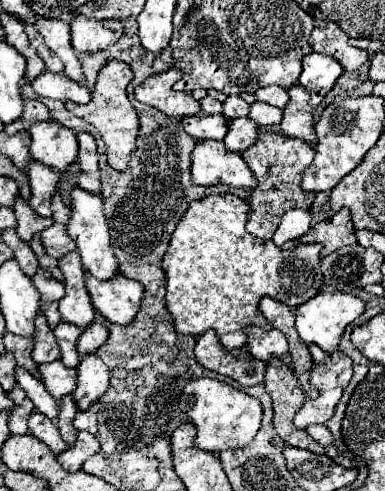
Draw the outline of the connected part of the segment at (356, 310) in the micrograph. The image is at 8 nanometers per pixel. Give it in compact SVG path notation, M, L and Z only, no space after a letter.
M321 291L311 301L305 301L295 309L295 329L305 343L315 343L323 351L331 353L339 345L339 339L345 331L345 327L355 321L365 311L365 303L359 297L353 297L349 293L327 293Z

